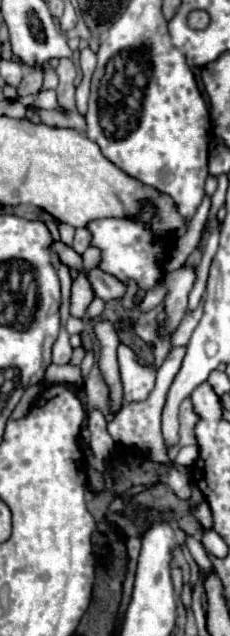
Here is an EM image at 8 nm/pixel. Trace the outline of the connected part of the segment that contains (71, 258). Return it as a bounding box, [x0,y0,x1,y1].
[52,242,82,270]

